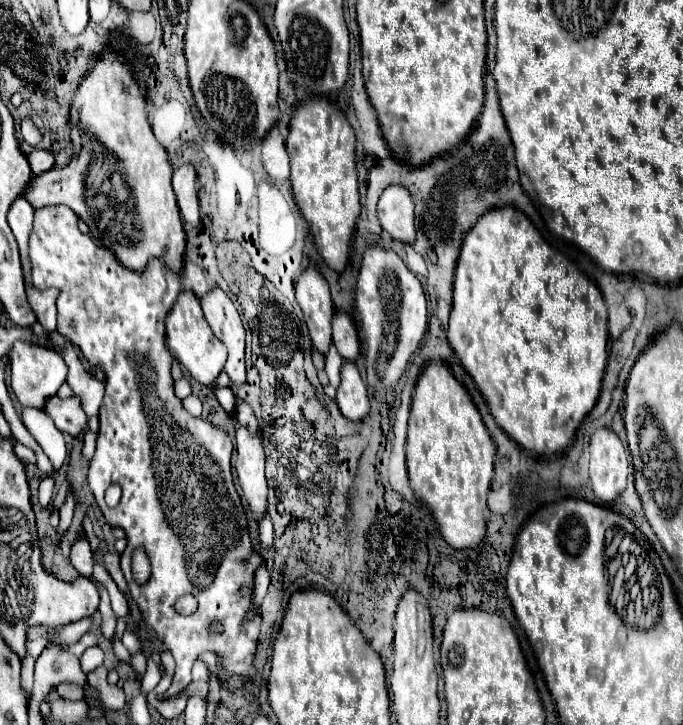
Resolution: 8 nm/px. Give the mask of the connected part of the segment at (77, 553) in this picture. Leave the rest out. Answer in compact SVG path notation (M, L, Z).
M84 531L78 533L78 539L72 545L70 561L80 571L80 575L84 575L84 577L92 575L92 567L94 567L94 563L92 563L92 549L90 549L90 541L88 541Z

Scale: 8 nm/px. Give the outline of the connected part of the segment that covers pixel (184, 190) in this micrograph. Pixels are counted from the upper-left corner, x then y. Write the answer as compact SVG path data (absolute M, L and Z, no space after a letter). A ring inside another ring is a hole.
M186 163L174 171L172 177L172 187L178 199L180 215L186 223L192 227L200 225L200 197L198 197L198 187L196 187L196 169L192 163Z

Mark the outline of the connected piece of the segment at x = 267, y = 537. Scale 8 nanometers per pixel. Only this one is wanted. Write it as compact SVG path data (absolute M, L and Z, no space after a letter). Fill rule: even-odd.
M268 512L266 513L264 519L262 519L260 523L259 533L260 533L259 552L261 554L266 554L268 553L270 547L273 545L273 526Z

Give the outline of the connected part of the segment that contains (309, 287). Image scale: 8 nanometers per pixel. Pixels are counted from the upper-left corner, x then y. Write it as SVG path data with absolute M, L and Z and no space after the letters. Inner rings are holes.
M308 267L300 275L300 279L296 281L296 301L304 313L314 349L326 353L332 343L330 321L334 315L334 305L328 283L318 269Z

